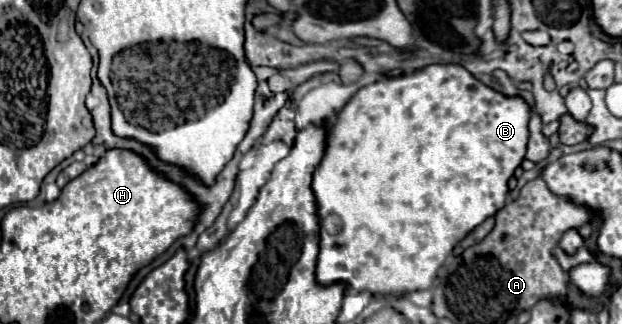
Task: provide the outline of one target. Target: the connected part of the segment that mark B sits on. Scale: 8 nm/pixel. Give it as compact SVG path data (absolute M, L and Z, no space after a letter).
M429 64L421 70L415 70L411 74L403 74L397 78L383 78L369 86L363 86L335 116L335 120L329 126L329 138L325 156L315 170L313 176L313 192L319 206L319 220L321 220L321 250L317 258L317 280L321 284L333 284L333 282L345 282L347 292L357 294L363 290L369 290L373 294L403 294L413 290L431 288L431 282L445 262L447 254L459 244L473 228L477 228L481 222L485 222L489 216L495 216L507 200L507 182L513 176L515 168L521 166L525 158L525 146L529 140L527 122L531 118L529 106L521 102L521 98L505 98L503 94L495 92L493 88L479 82L471 72L467 72L459 64Z

